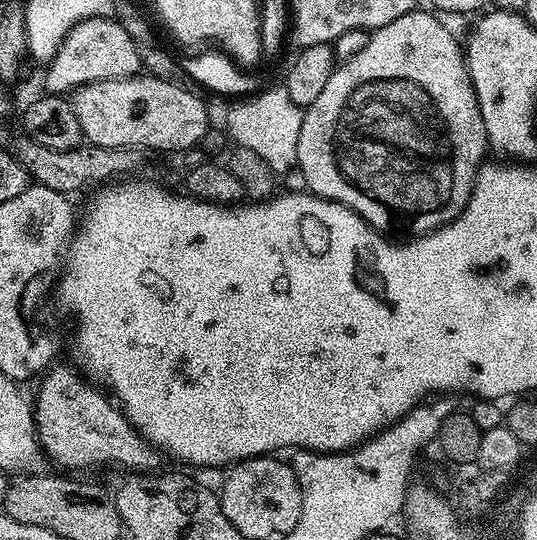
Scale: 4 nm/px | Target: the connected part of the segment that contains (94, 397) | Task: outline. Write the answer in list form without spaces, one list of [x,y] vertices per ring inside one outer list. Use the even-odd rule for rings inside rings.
[[[74,367],[54,368],[38,381],[39,393],[35,400],[33,396],[35,435],[39,437],[39,446],[46,459],[48,456],[63,470],[124,468],[122,471],[127,474],[154,473],[161,453],[128,422],[122,407],[82,371]]]

